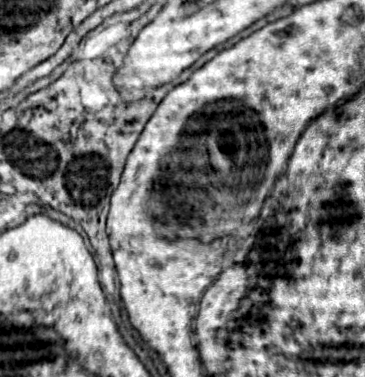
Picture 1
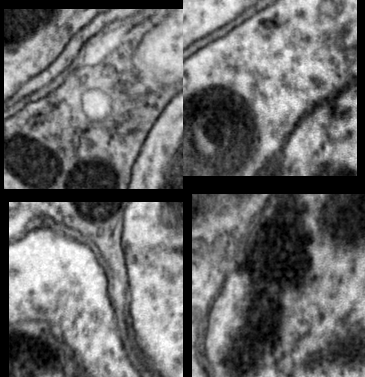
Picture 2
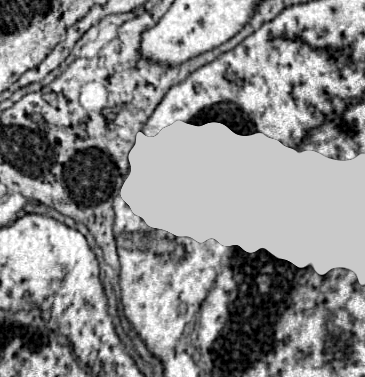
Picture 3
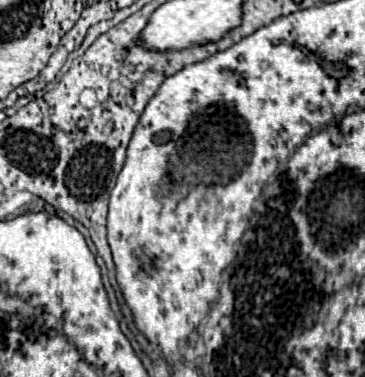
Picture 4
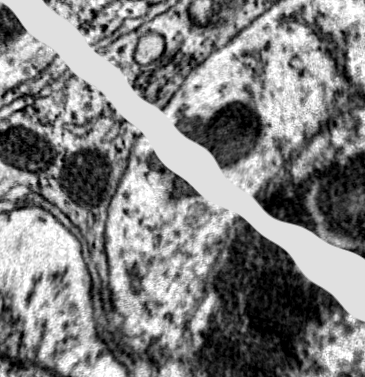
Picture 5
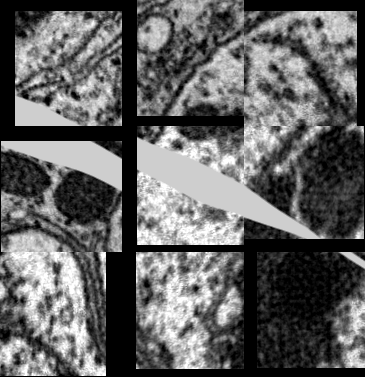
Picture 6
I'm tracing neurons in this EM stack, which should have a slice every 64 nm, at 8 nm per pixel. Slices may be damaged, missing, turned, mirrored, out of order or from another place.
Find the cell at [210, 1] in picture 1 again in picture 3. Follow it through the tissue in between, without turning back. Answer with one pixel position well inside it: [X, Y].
[208, 17]

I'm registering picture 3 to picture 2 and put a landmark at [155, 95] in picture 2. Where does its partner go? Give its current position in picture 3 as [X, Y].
[152, 87]

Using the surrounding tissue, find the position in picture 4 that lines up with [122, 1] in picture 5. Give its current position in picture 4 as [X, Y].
[94, 10]

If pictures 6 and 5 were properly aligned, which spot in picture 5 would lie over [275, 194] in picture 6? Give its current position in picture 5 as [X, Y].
[280, 208]

